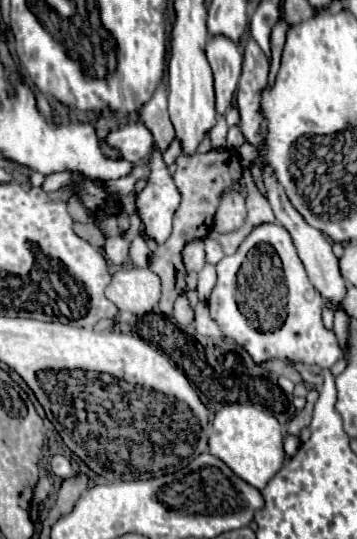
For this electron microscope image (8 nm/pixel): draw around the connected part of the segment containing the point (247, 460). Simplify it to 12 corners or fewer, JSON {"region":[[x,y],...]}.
{"region":[[255,405],[215,413],[209,453],[263,489],[283,465],[279,421]]}

